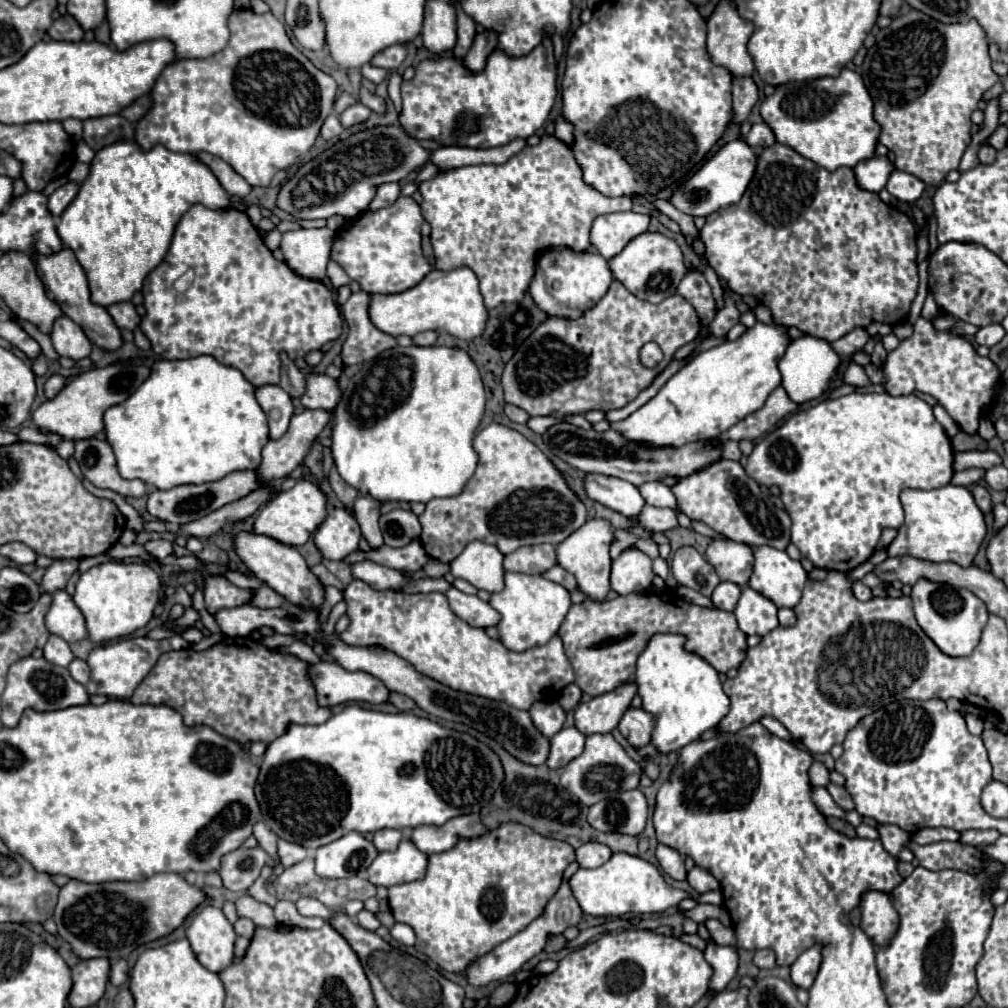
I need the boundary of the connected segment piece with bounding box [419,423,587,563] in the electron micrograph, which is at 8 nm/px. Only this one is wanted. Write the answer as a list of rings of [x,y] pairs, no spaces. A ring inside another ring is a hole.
[[[491,423],[475,435],[473,449],[479,455],[479,465],[475,475],[467,481],[465,489],[455,497],[431,499],[425,511],[419,515],[423,527],[421,545],[425,547],[429,557],[443,563],[451,563],[465,549],[465,545],[475,539],[495,545],[503,555],[523,545],[539,545],[539,543],[559,545],[587,521],[587,509],[583,501],[571,491],[559,469],[545,457],[545,453],[535,443],[525,439],[515,429]]]

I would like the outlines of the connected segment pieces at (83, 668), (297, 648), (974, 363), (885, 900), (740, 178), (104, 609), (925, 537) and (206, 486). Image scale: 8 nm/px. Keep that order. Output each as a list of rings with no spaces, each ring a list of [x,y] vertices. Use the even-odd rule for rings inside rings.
[[[73,659],[71,665],[69,665],[67,669],[69,669],[71,677],[73,677],[77,683],[87,685],[87,681],[89,681],[89,665],[87,665],[85,661],[81,661],[81,659]]]
[[[295,641],[293,645],[289,645],[289,647],[279,647],[279,649],[285,651],[285,653],[291,653],[291,655],[297,655],[297,657],[309,661],[309,663],[317,663],[317,661],[319,661],[319,657],[311,651],[311,647],[309,647],[307,643],[301,643],[301,641]]]
[[[919,317],[913,325],[913,335],[905,341],[901,341],[901,345],[891,351],[883,363],[883,371],[887,375],[885,381],[885,389],[889,395],[909,395],[913,391],[931,395],[933,399],[937,399],[939,405],[943,405],[947,409],[947,413],[957,421],[957,425],[965,431],[965,433],[977,433],[979,427],[979,417],[983,411],[987,411],[987,407],[993,403],[993,385],[997,383],[999,377],[999,369],[997,365],[989,359],[989,357],[979,357],[973,349],[973,345],[969,341],[965,341],[959,335],[953,333],[939,333],[931,327],[931,321]]]
[[[867,891],[861,899],[861,929],[877,945],[885,947],[897,933],[899,915],[891,903],[891,897],[879,891]]]
[[[741,139],[729,141],[687,183],[683,183],[673,193],[671,203],[679,211],[683,211],[687,215],[693,215],[693,217],[703,215],[703,217],[707,217],[707,215],[711,215],[713,211],[717,211],[721,207],[739,203],[741,195],[745,193],[745,187],[753,179],[755,167],[757,167],[757,155],[753,153],[753,149],[745,141],[741,141]]]
[[[99,563],[83,573],[73,593],[75,605],[81,609],[87,621],[89,639],[95,643],[127,637],[137,629],[143,629],[151,619],[159,603],[161,581],[159,575],[147,563]]]
[[[945,485],[941,489],[905,489],[901,493],[901,505],[905,509],[905,523],[899,527],[897,537],[887,547],[887,555],[911,555],[933,563],[957,563],[969,567],[985,539],[983,513],[973,501],[967,487]]]
[[[235,471],[235,473],[225,475],[219,481],[211,481],[211,483],[203,483],[203,485],[179,485],[179,487],[167,489],[167,491],[155,489],[149,493],[147,511],[149,511],[149,515],[153,515],[159,521],[185,525],[185,523],[197,521],[197,519],[221,509],[227,503],[233,503],[233,501],[245,497],[247,493],[251,493],[257,487],[259,487],[259,483],[255,479],[255,471]]]

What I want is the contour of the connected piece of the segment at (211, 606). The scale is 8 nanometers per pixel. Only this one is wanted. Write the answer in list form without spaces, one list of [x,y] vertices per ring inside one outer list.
[[[209,577],[203,593],[205,593],[205,605],[209,613],[215,613],[221,607],[243,605],[253,595],[251,589],[239,589],[233,583],[229,583],[225,577]]]

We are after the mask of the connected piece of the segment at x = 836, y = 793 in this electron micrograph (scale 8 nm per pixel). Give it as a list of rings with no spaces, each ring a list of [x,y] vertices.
[[[829,783],[829,785],[827,785],[827,791],[831,793],[833,801],[835,801],[843,811],[855,809],[855,803],[853,803],[853,799],[851,799],[851,795],[847,793],[845,787],[839,787],[839,785],[835,785],[835,783]]]

